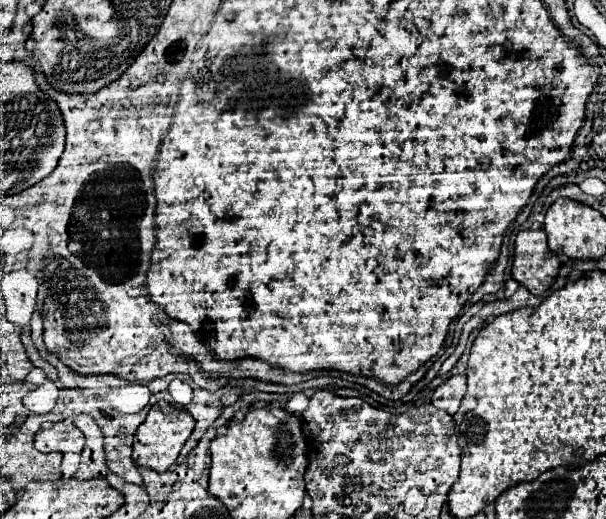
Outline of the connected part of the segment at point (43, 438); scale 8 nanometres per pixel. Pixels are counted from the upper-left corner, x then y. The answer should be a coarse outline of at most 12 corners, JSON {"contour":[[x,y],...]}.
{"contour":[[72,422],[36,432],[40,452],[82,452],[84,436]]}

